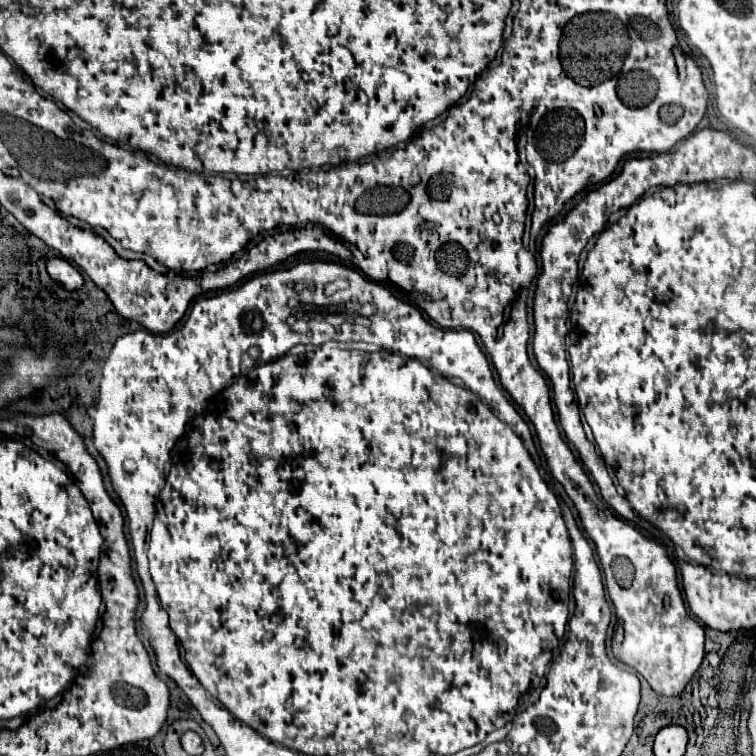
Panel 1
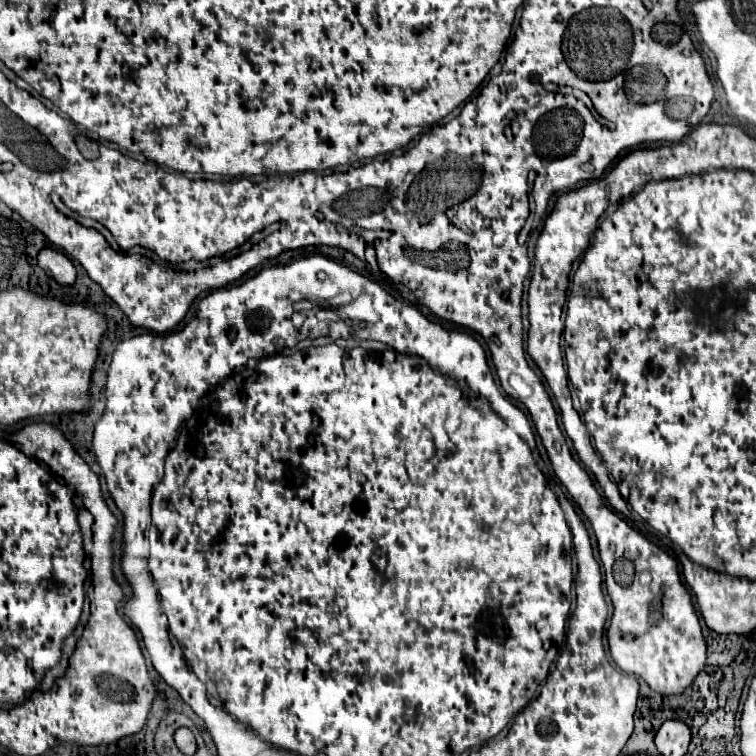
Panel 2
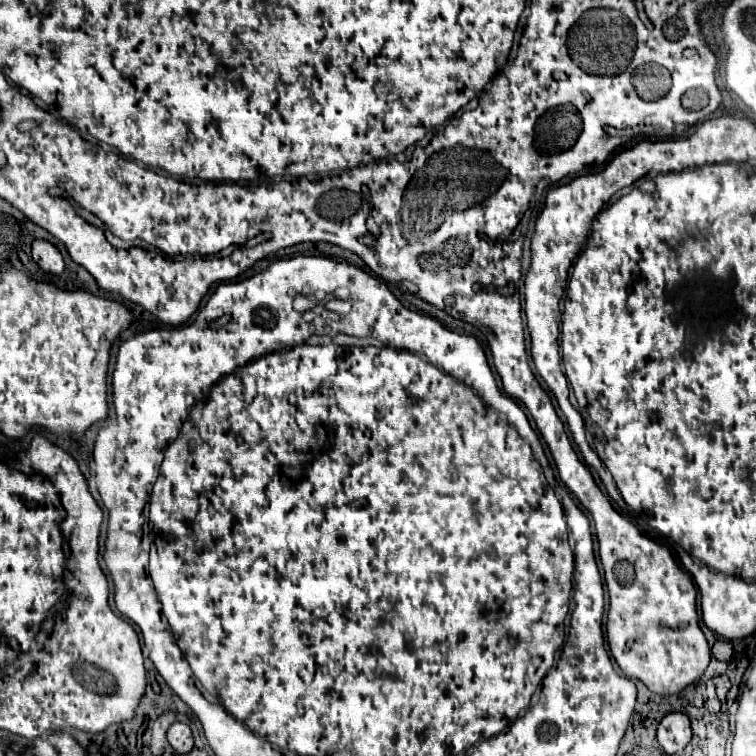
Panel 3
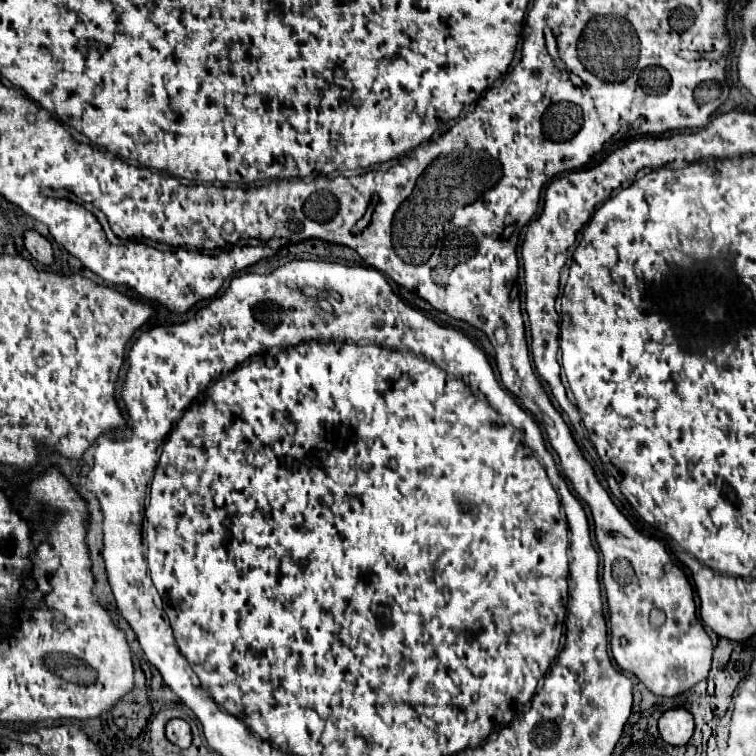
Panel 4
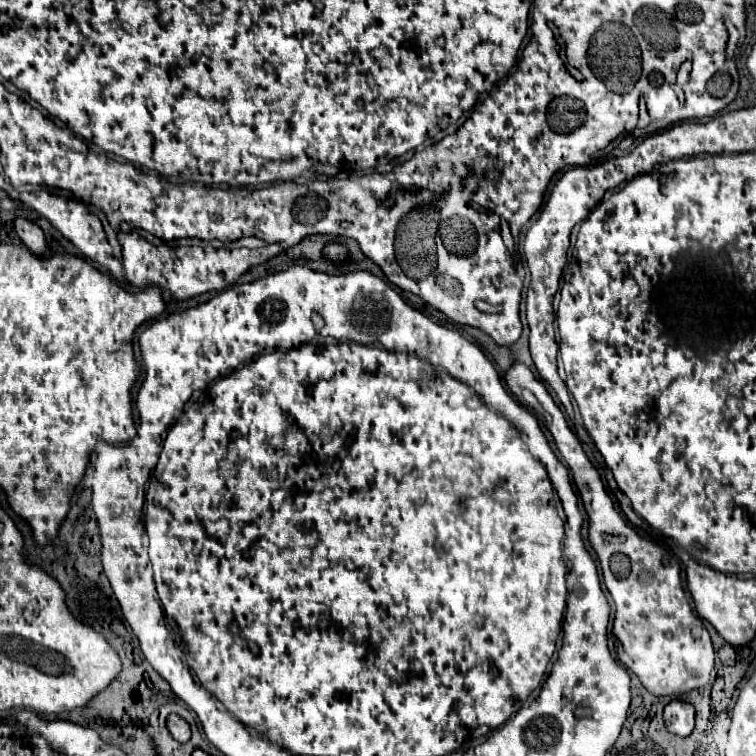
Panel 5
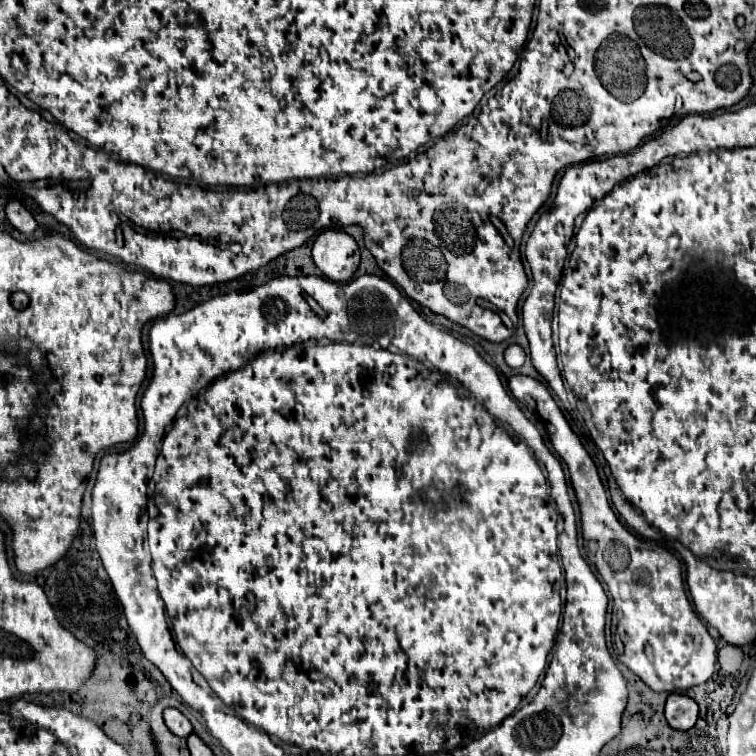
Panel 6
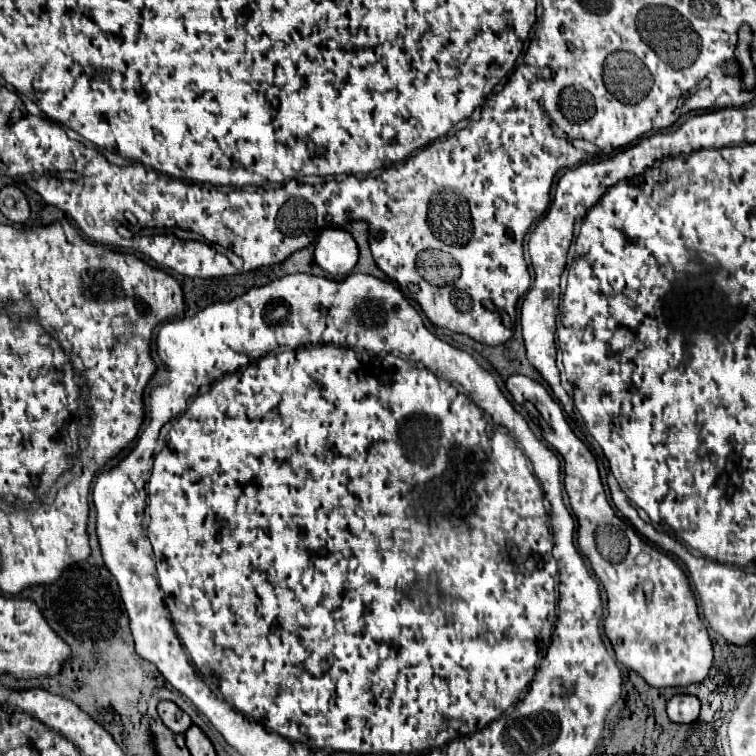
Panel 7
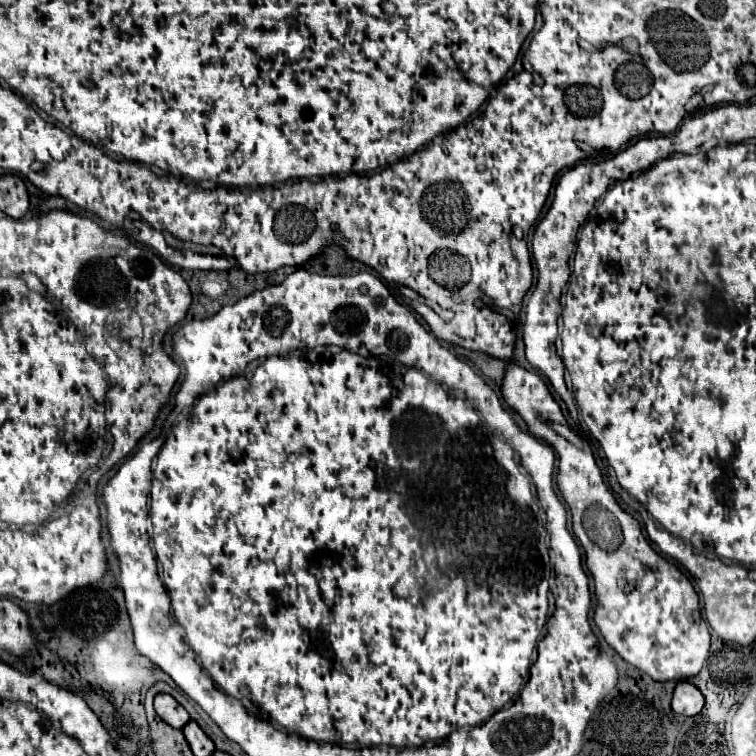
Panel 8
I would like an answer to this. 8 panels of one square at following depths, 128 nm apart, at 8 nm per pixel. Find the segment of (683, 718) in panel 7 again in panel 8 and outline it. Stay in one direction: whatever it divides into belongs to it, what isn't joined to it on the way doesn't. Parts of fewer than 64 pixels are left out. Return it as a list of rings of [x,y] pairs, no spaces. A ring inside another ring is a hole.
[[[678,682],[674,688],[674,698],[672,698],[672,710],[682,716],[696,716],[704,706],[704,696],[702,692],[690,684],[690,682]]]

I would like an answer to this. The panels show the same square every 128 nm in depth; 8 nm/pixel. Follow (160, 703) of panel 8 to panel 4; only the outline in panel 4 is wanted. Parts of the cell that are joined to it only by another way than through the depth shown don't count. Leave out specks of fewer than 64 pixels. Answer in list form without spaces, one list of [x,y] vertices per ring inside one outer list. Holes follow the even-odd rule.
[[[180,718],[170,720],[166,724],[166,738],[180,748],[188,748],[192,744],[192,732],[190,732],[188,722],[180,720]]]

